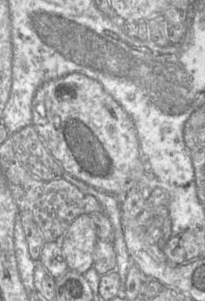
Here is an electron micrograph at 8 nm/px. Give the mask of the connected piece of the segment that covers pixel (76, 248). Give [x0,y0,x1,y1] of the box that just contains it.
[58,214,97,275]

